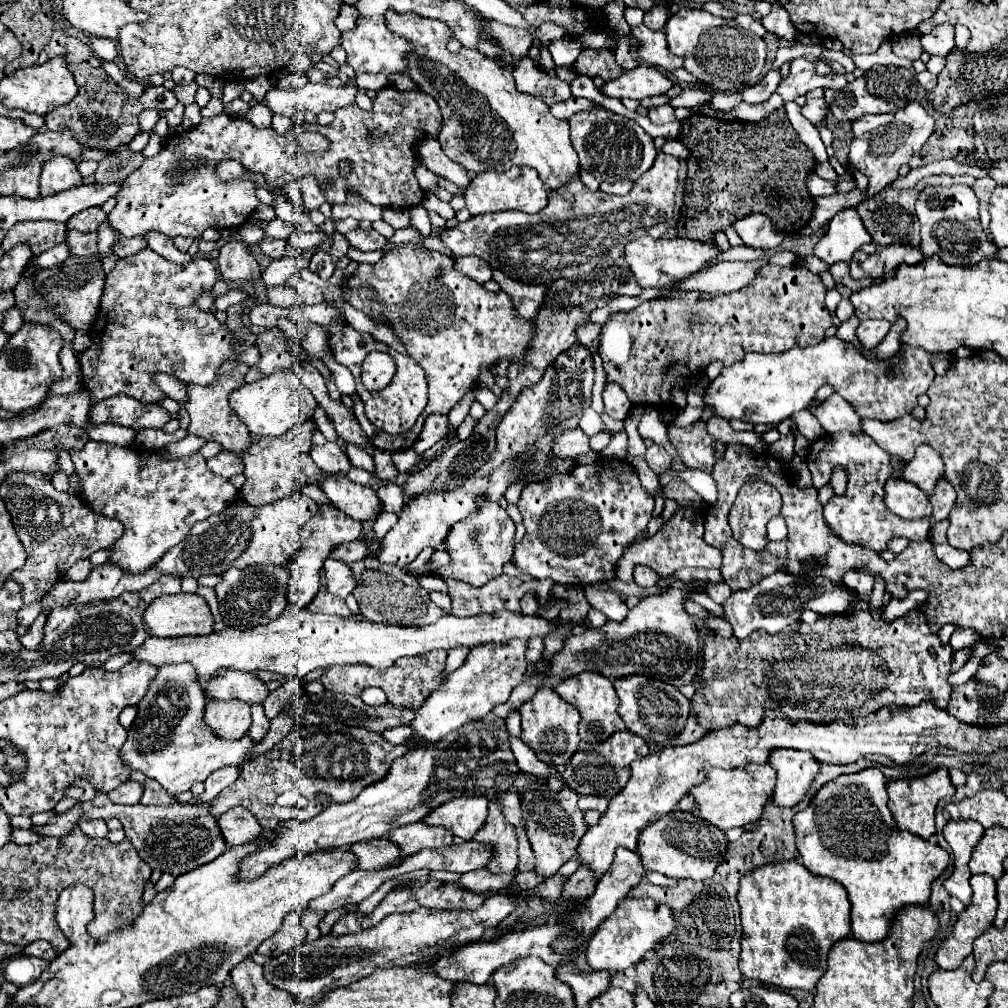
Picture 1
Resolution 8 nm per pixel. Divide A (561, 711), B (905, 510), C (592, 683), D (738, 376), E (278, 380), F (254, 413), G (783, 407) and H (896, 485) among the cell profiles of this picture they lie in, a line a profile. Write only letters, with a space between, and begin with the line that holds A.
A
B H
C
D G
E F

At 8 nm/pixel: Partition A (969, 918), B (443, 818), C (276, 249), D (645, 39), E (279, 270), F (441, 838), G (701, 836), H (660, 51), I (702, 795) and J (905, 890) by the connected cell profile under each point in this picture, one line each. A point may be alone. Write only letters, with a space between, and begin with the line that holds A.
A
B
C
D H
E
F
G
I
J

